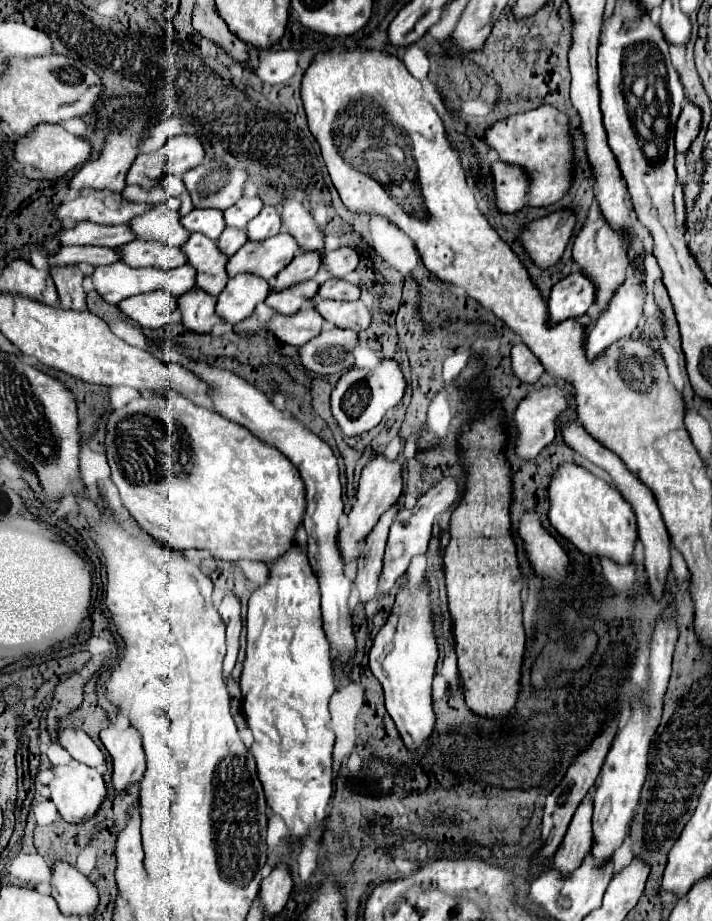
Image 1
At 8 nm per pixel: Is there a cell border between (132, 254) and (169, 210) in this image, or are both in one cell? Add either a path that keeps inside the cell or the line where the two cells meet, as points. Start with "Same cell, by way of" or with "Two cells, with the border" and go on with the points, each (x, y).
Two cells, with the border (138, 237), (142, 239), (158, 240), (163, 242), (163, 244), (173, 245), (174, 247), (182, 247)

